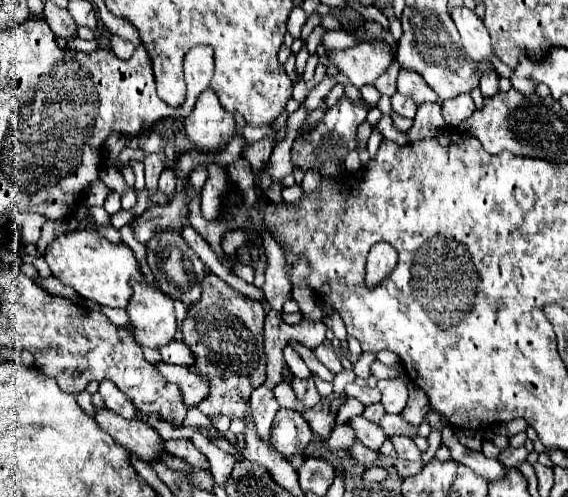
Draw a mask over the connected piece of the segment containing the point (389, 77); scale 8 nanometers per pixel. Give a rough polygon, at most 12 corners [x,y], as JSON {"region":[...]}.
{"region":[[396,62],[374,82],[380,94],[396,94]]}

